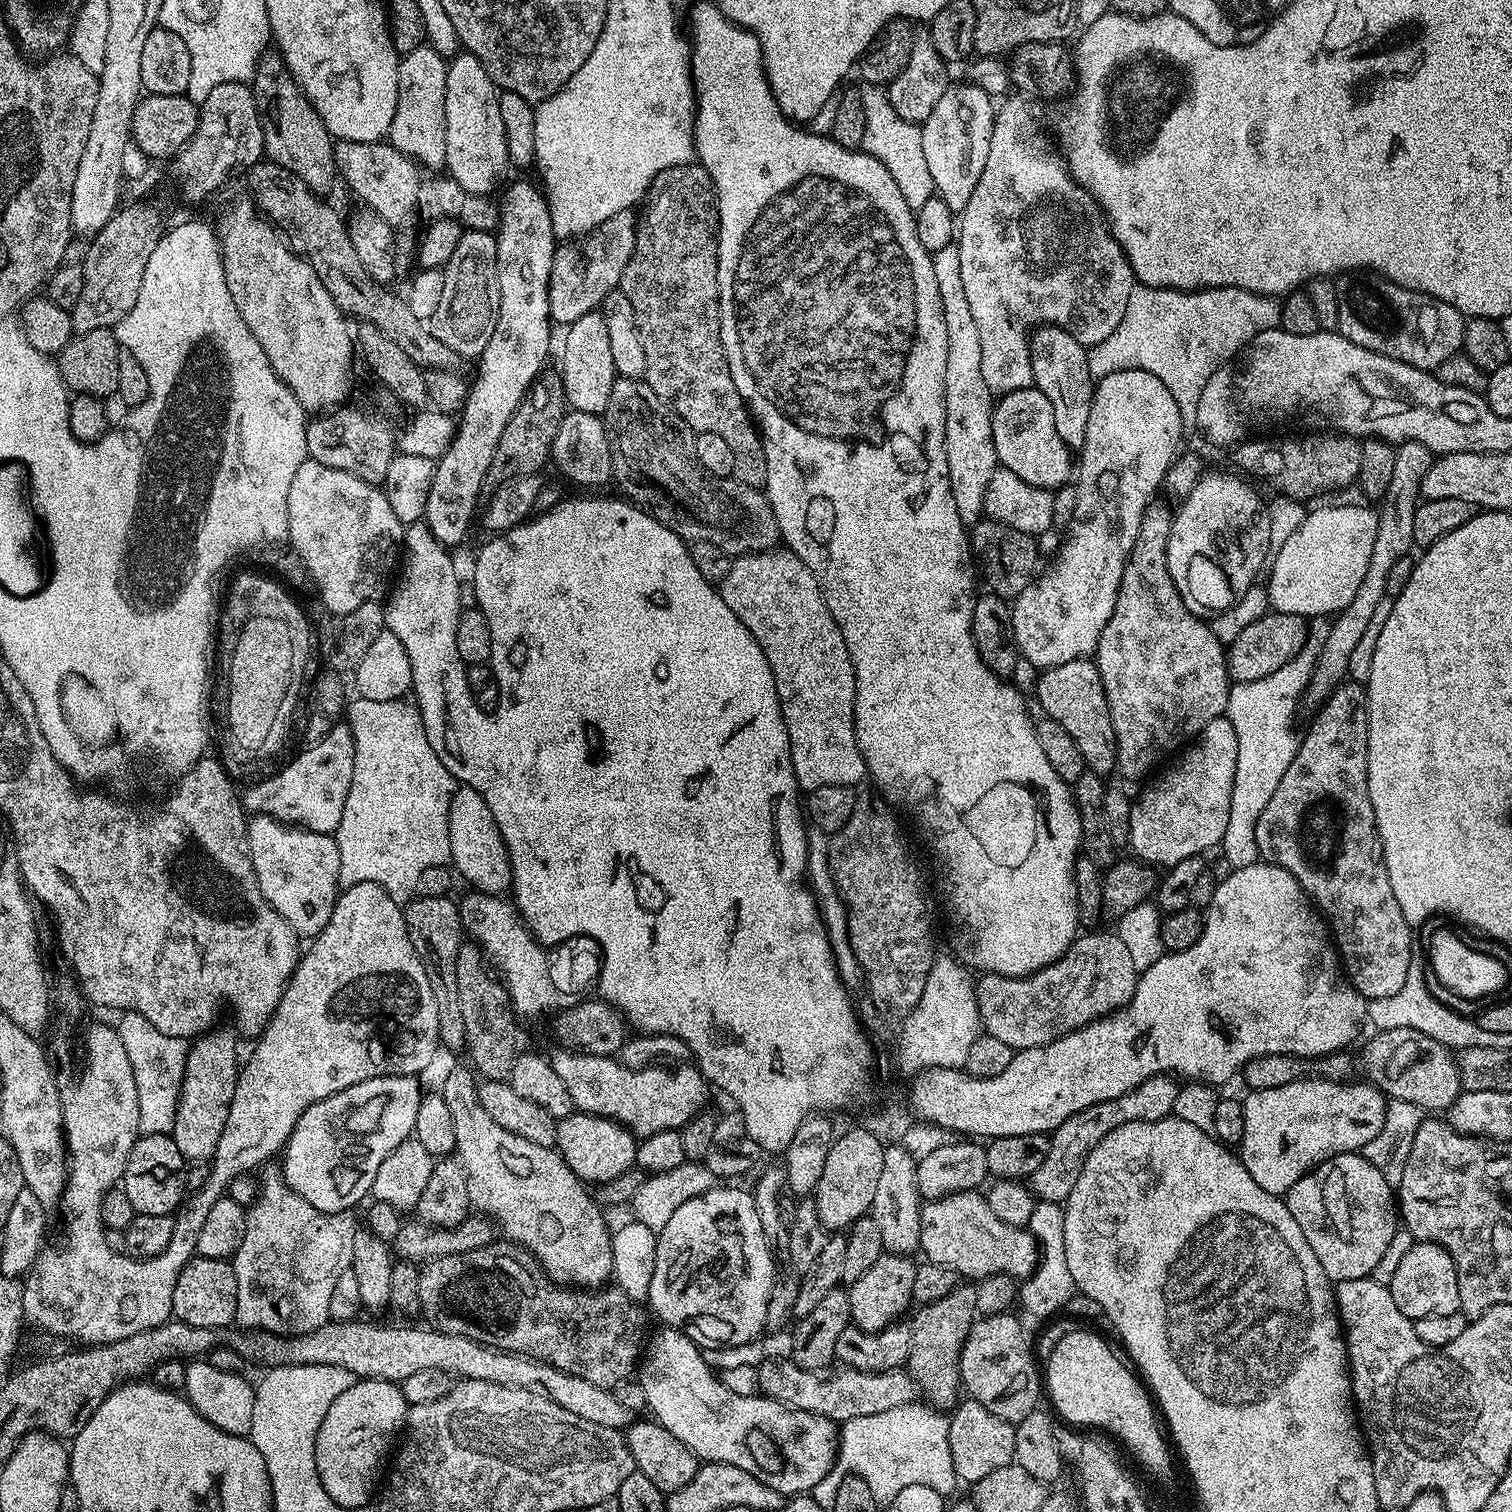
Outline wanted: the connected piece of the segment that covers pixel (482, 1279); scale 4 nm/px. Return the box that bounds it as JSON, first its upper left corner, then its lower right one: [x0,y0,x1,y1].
[418,1246,646,1390]

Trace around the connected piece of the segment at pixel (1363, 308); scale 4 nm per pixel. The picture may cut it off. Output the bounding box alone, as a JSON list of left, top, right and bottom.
[1336,270,1465,370]

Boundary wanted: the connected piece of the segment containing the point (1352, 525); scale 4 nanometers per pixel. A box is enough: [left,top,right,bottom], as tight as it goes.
[1268,504,1378,618]

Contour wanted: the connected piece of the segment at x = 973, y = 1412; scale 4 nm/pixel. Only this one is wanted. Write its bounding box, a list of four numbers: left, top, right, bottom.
[948,1398,1016,1485]

